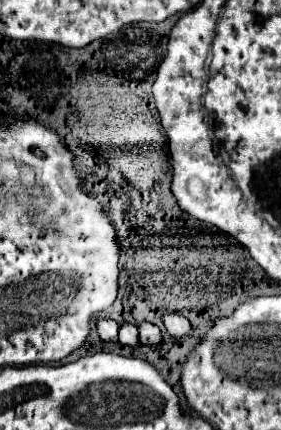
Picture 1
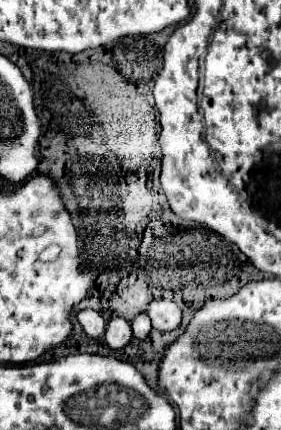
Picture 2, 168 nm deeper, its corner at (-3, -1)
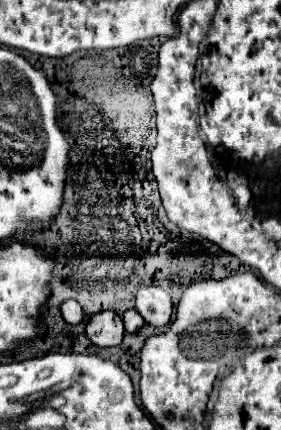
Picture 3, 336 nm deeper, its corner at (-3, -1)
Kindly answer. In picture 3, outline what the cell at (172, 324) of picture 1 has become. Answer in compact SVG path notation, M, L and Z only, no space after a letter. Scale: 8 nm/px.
M146 286L136 294L136 310L150 326L162 328L172 318L172 300L162 288Z

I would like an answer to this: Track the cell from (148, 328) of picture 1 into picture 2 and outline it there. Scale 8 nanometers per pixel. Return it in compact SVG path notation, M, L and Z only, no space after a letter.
M138 314L134 320L132 320L132 332L138 340L146 340L148 334L150 334L152 326L150 326L150 318L146 314Z

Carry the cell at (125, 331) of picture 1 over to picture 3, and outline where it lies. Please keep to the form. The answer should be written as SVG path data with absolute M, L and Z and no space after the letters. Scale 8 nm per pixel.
M102 310L102 314L92 314L86 324L86 336L96 346L118 346L124 338L122 318L112 310Z

